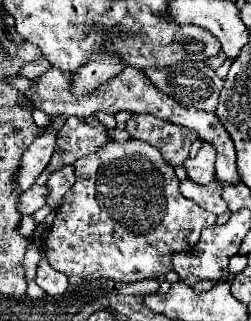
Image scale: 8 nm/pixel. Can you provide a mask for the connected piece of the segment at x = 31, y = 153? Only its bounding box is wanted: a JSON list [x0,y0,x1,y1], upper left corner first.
[17,117,67,191]

